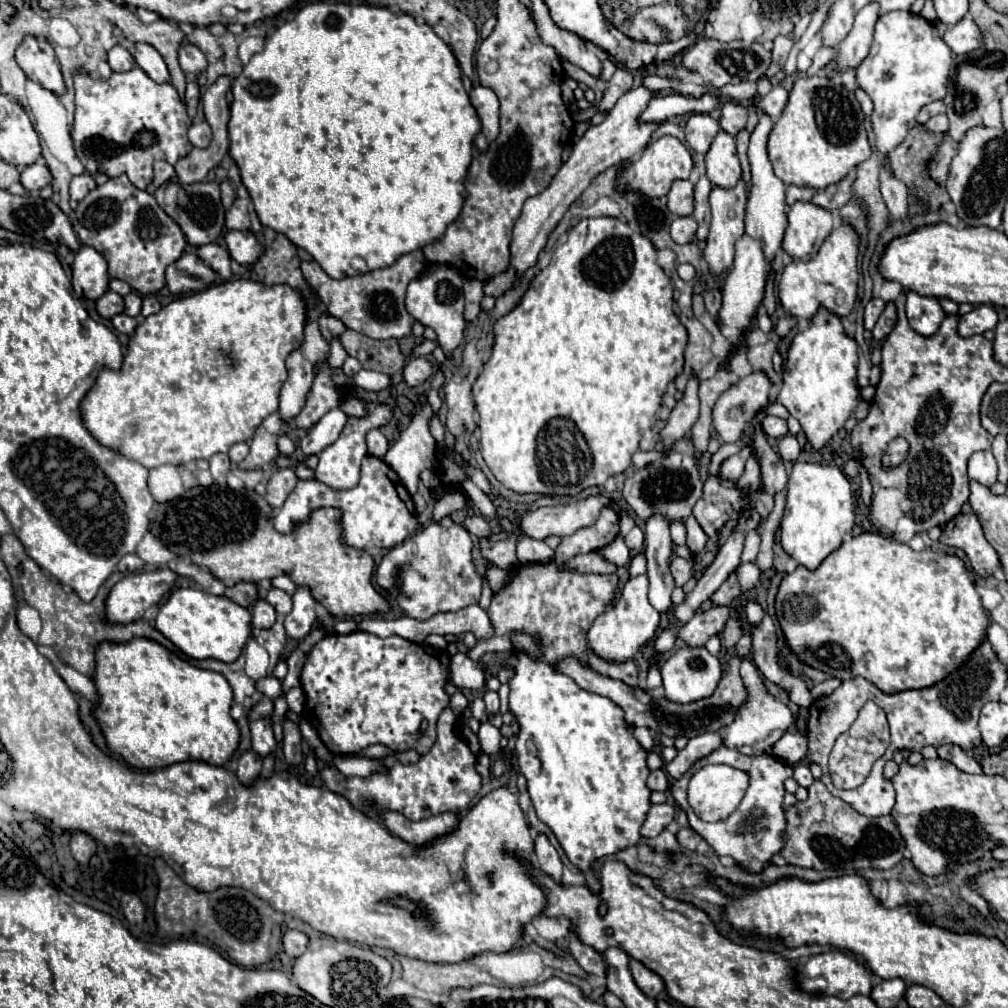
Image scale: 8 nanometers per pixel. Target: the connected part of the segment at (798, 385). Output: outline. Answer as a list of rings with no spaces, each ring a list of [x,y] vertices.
[[[823,305],[809,321],[809,327],[799,331],[791,341],[783,365],[783,387],[777,401],[783,403],[787,411],[801,423],[809,443],[815,449],[821,449],[845,425],[861,401],[857,385],[857,361],[857,341],[845,333],[841,317]]]

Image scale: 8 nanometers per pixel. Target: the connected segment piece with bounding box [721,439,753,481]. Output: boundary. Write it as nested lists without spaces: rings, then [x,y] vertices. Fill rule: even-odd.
[[[749,439],[749,443],[747,443],[737,455],[729,457],[729,459],[721,465],[721,475],[725,475],[725,477],[737,481],[737,479],[741,477],[741,471],[743,471],[743,467],[745,467],[745,461],[751,457],[751,449],[753,449],[753,443],[751,443],[751,439]]]

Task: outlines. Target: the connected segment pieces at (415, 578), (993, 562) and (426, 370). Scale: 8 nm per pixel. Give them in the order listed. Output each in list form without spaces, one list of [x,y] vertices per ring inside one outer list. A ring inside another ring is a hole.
[[[431,523],[421,533],[405,539],[405,543],[393,547],[383,557],[377,567],[377,583],[391,593],[407,617],[429,619],[439,611],[457,611],[465,605],[477,603],[481,595],[481,579],[471,563],[471,549],[471,535],[463,527],[451,525],[447,529],[439,523]],[[461,581],[469,583],[471,591],[447,591],[465,589]]]
[[[959,513],[957,517],[953,517],[945,525],[939,541],[949,547],[957,547],[957,549],[965,551],[973,571],[983,579],[993,577],[995,571],[1001,569],[999,555],[987,543],[983,529],[981,529],[981,523],[975,513],[967,513],[967,515]]]
[[[413,357],[413,359],[407,363],[407,367],[403,369],[405,383],[411,385],[411,387],[421,385],[421,383],[427,381],[431,375],[433,375],[433,367],[431,367],[431,363],[429,363],[425,357]]]

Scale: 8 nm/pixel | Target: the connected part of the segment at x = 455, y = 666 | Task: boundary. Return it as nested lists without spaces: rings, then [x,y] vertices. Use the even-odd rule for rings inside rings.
[[[457,653],[451,657],[449,679],[459,689],[483,689],[485,687],[485,672],[479,661],[471,661],[465,653]]]

